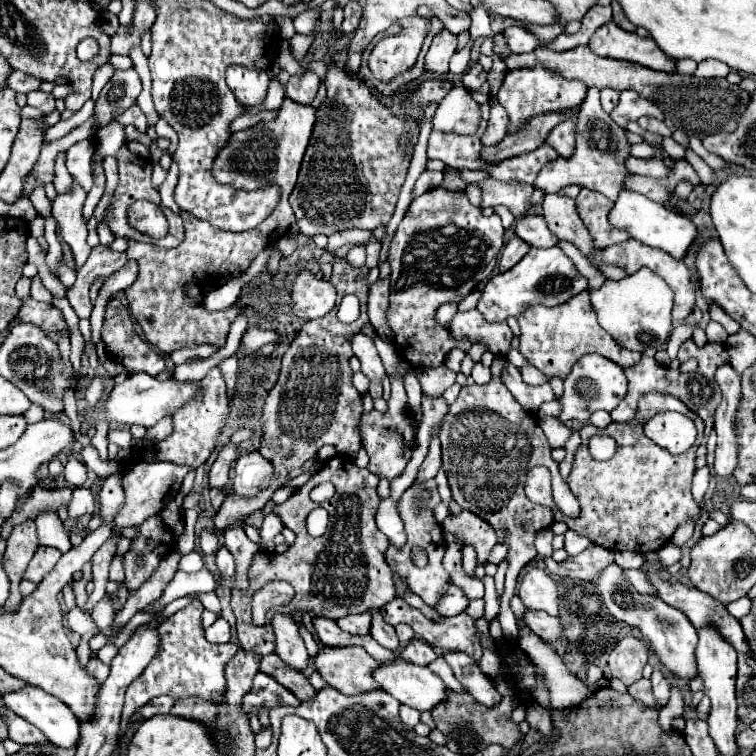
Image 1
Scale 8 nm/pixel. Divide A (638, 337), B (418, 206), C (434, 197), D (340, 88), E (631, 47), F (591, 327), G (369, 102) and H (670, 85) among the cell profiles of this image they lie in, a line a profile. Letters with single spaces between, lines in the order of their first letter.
A
B C
D G
E
F
H

